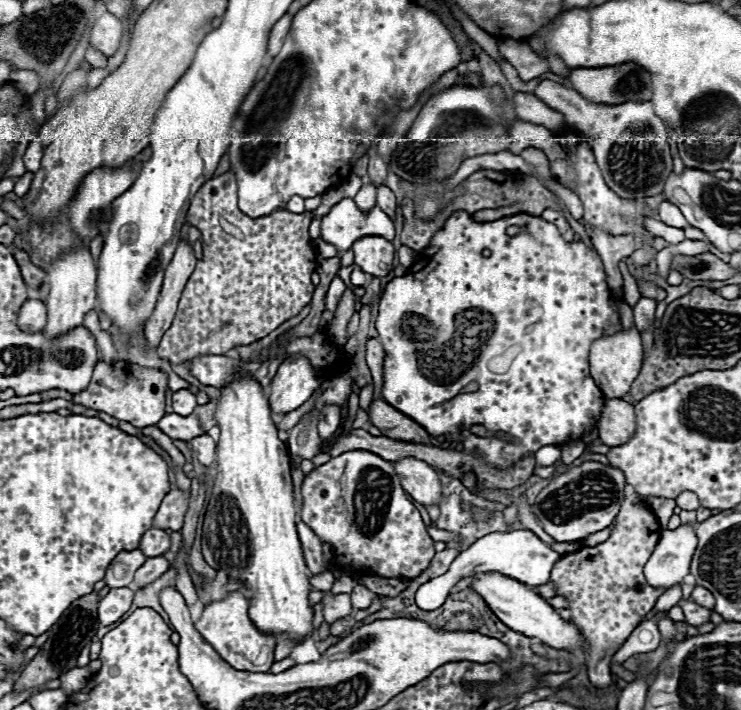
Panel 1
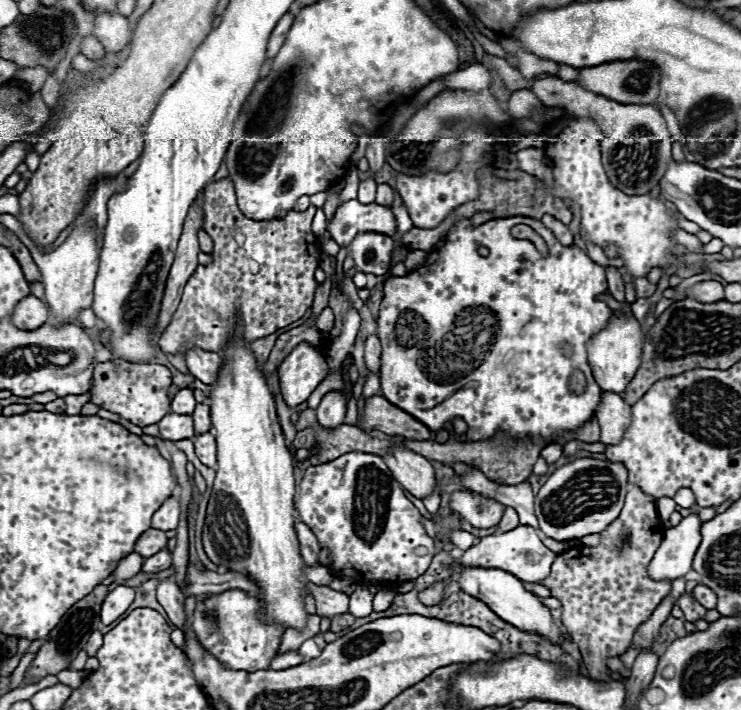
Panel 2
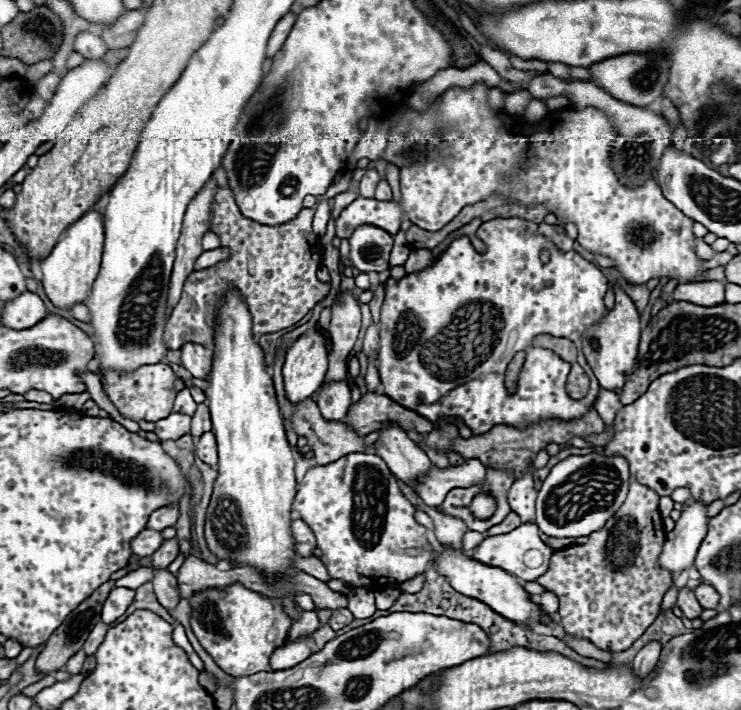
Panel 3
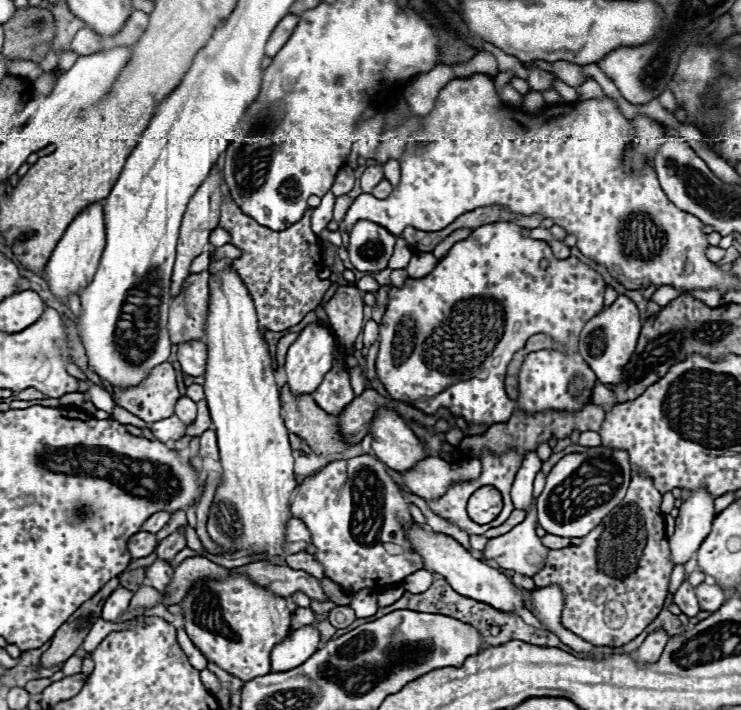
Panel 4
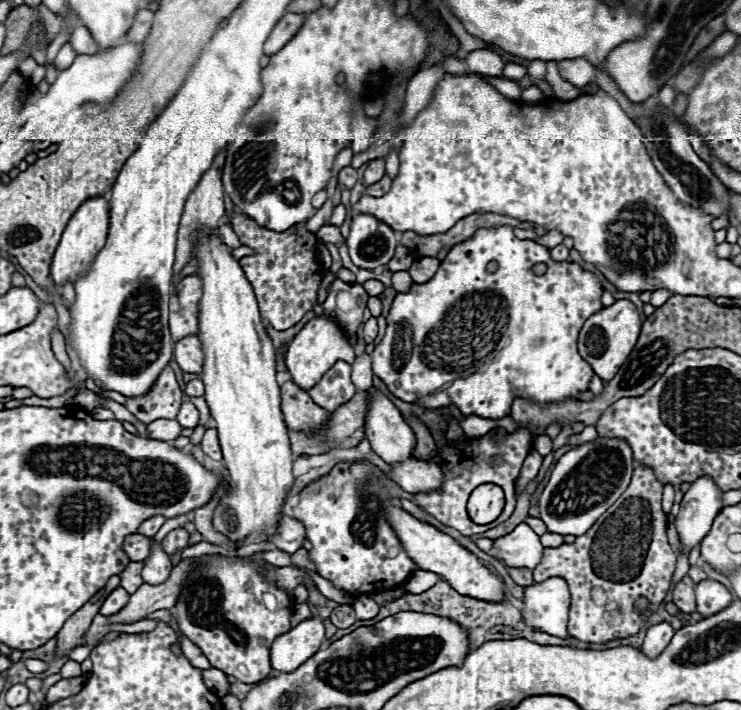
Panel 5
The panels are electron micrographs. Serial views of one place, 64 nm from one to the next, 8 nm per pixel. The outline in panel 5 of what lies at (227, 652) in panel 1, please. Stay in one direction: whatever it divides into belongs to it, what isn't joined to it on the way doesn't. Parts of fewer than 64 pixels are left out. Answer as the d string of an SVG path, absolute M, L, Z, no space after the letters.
M204 554L204 556L198 556L198 558L188 558L188 560L194 560L196 566L190 570L188 574L188 580L184 582L184 588L180 590L180 596L178 596L178 602L174 606L174 616L176 616L176 624L178 624L178 634L186 636L188 640L192 640L202 652L204 656L210 660L210 664L218 670L224 670L228 676L234 676L236 680L240 682L246 682L246 684L256 684L260 680L264 680L268 674L270 674L270 646L274 642L276 636L288 632L292 626L290 626L290 614L292 614L292 598L290 594L284 590L284 588L276 588L276 582L270 582L264 574L264 570L268 568L268 562L266 560L246 560L246 558L240 558L240 556L222 556L222 554Z

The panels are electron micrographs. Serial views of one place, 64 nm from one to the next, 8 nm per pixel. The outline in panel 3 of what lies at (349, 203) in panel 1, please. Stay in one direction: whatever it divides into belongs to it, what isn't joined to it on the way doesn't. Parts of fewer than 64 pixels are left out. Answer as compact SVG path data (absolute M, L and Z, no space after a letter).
M478 82L478 84L470 86L470 88L460 88L460 86L448 88L448 90L440 96L442 124L440 124L440 128L438 128L438 136L440 136L440 142L442 142L442 144L436 148L436 154L434 154L432 158L428 158L424 164L410 164L408 168L402 168L402 170L400 170L400 192L402 196L398 202L396 202L396 200L380 202L380 200L376 200L376 198L364 200L362 196L358 196L350 206L346 206L346 208L342 210L342 214L336 218L336 236L338 236L338 238L350 238L352 232L354 232L358 226L362 226L362 224L372 224L372 226L384 228L386 232L390 232L390 234L394 236L394 234L400 232L402 218L408 218L408 220L410 220L414 226L418 226L418 228L436 232L436 230L444 228L454 216L458 216L464 206L472 206L472 204L476 204L476 202L482 202L482 200L488 200L490 196L500 194L500 196L512 200L514 204L524 204L524 206L546 204L548 210L550 210L552 214L556 214L556 218L558 218L560 224L574 224L574 226L578 228L578 242L580 242L580 246L582 246L584 250L614 260L614 264L616 264L614 268L616 268L630 284L634 284L634 286L646 284L650 278L658 278L658 280L668 278L668 280L678 280L680 284L682 284L682 282L684 282L684 284L702 282L702 280L698 280L698 276L706 274L706 270L702 270L704 260L698 258L698 254L696 254L696 250L694 250L694 246L696 246L696 242L694 242L696 236L694 236L694 232L692 232L694 220L688 218L688 216L684 216L672 202L668 202L668 200L662 196L662 190L660 190L660 186L656 184L654 178L652 178L652 180L646 180L640 188L628 188L628 186L624 186L624 184L620 184L620 182L616 180L616 174L614 174L612 168L610 168L610 150L612 150L612 142L618 138L618 132L616 132L616 126L614 126L612 118L610 118L606 112L600 112L598 108L592 108L592 106L588 106L588 108L584 108L584 110L564 108L564 110L560 110L560 124L554 124L554 126L550 126L550 128L546 128L546 130L542 130L542 132L538 130L536 134L530 134L530 136L522 136L520 132L516 132L516 128L514 128L514 134L512 134L510 130L506 130L506 126L508 126L506 114L492 112L492 108L490 108L490 104L488 104L488 90L490 90L490 88L488 88L484 82Z

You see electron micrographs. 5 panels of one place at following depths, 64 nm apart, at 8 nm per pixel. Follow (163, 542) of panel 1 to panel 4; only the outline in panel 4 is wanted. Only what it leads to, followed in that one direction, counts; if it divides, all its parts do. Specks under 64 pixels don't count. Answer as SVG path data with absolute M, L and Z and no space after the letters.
M138 532L128 540L128 552L132 558L146 558L156 550L156 546L158 546L156 534L148 532Z

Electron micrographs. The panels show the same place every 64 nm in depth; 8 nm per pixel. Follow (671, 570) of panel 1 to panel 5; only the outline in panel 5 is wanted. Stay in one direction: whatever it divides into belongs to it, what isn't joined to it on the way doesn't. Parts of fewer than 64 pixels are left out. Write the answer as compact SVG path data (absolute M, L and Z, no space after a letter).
M702 476L700 480L694 480L690 484L690 490L684 494L680 512L676 516L676 530L680 534L680 546L684 552L690 552L708 534L712 520L720 514L722 508L724 508L724 492L716 486L716 482L710 476Z

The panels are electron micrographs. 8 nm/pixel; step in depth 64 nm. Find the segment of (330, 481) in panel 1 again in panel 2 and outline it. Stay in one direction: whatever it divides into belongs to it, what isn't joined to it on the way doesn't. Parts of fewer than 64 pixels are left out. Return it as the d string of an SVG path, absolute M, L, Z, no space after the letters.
M348 452L332 462L310 466L300 482L300 494L296 502L298 516L304 524L312 528L318 536L322 548L328 548L328 568L334 572L336 578L352 578L358 582L358 574L362 576L360 582L376 580L376 582L406 582L416 580L422 576L434 554L434 540L426 534L422 526L422 514L414 508L414 504L404 496L400 484L392 478L390 470L386 468L384 460L376 454L366 452Z

